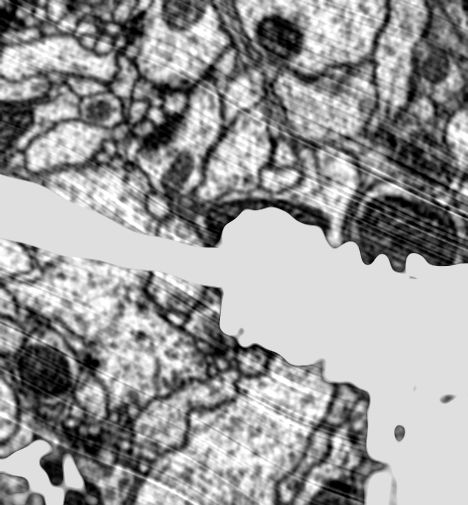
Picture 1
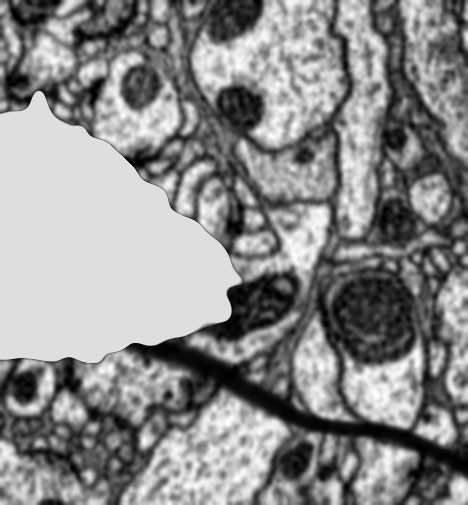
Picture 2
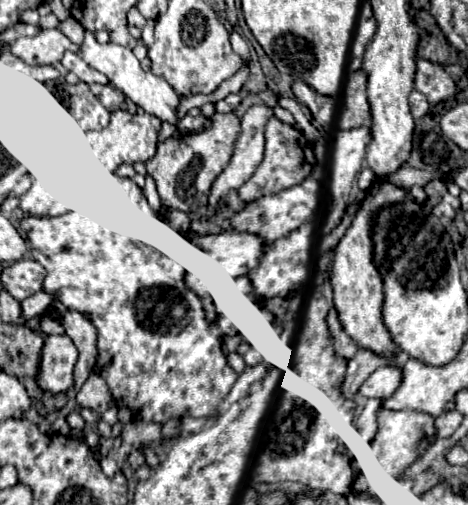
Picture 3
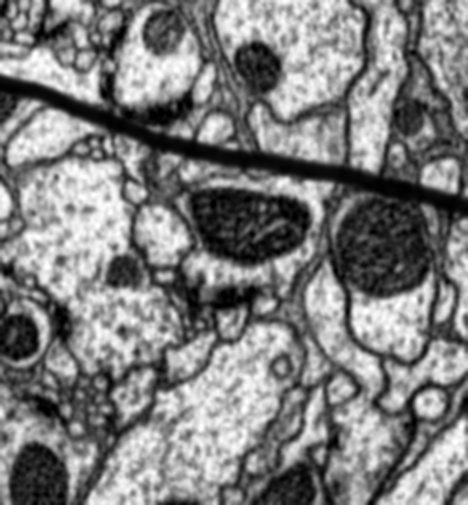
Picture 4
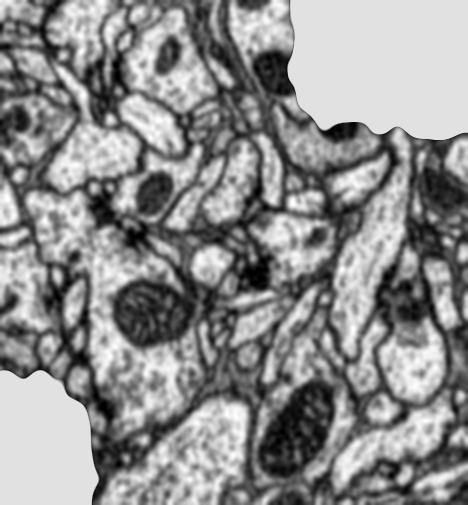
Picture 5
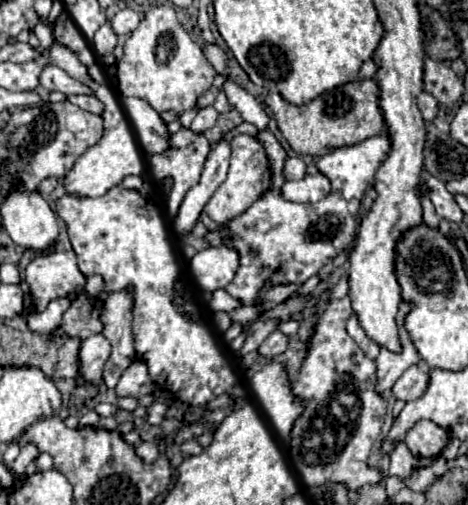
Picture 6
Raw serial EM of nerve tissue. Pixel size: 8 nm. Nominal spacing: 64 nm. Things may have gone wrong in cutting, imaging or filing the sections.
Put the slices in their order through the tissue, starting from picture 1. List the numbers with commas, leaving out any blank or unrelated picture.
1, 4, 2, 3, 6, 5

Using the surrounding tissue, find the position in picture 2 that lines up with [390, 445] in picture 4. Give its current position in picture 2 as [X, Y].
[403, 475]

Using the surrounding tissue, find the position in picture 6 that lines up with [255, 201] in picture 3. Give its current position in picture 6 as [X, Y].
[219, 220]

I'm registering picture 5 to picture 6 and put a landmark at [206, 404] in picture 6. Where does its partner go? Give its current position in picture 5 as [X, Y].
[139, 416]

